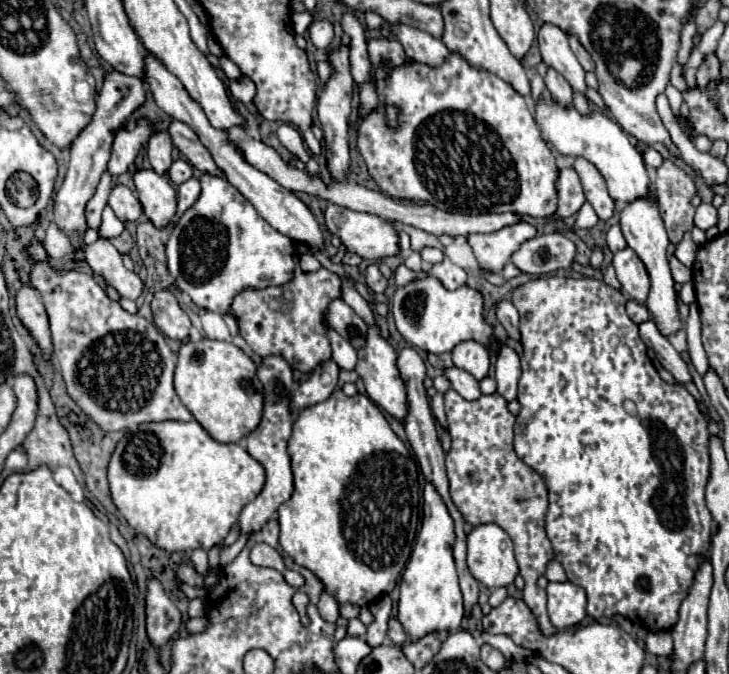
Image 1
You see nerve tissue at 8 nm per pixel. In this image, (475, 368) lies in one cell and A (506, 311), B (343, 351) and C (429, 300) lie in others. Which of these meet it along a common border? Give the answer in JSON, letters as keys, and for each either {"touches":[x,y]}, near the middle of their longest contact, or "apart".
{"A":"apart","B":"apart","C":{"touches":[470,339]}}

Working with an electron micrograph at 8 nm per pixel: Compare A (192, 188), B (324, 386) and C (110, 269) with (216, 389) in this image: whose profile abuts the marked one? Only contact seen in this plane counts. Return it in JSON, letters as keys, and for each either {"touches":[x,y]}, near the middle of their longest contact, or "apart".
{"A":"apart","B":"apart","C":"apart"}

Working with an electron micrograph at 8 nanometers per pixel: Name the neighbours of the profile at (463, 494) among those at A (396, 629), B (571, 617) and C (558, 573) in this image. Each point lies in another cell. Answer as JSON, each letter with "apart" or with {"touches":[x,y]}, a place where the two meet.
{"A":"apart","B":{"touches":[547,612]},"C":{"touches":[546,566]}}

